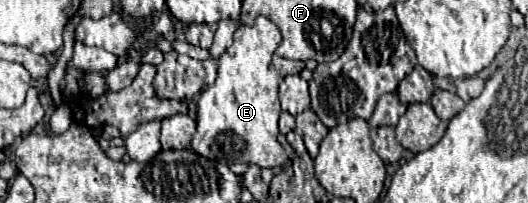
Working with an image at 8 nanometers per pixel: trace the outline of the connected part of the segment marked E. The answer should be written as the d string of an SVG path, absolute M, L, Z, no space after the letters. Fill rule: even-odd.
M258 16L254 26L246 26L246 24L238 26L238 30L234 32L234 42L226 48L226 52L218 60L216 82L200 94L200 100L197 102L196 134L190 146L192 152L224 164L246 162L246 164L258 164L262 168L278 168L284 164L286 160L284 148L276 140L276 136L280 133L278 121L281 113L278 84L282 78L274 68L270 68L272 54L280 42L282 42L282 34L278 26L270 22L266 16Z

